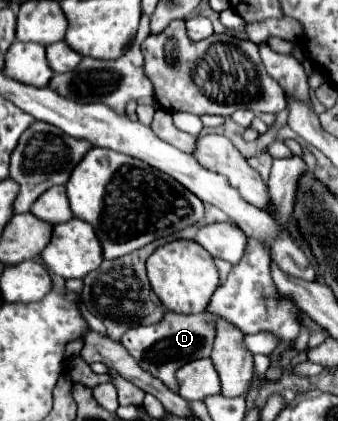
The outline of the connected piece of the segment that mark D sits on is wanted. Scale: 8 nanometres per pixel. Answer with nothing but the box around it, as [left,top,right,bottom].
[120,313,214,393]

